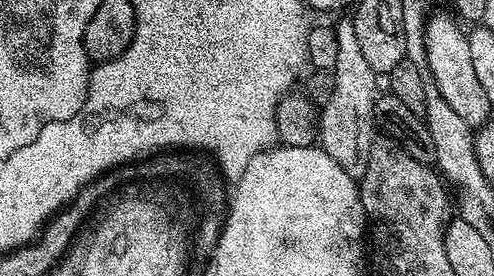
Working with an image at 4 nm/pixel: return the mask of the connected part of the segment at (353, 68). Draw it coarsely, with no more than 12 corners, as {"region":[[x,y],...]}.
{"region":[[352,17],[335,22],[319,146],[355,180],[375,144],[375,74]]}

